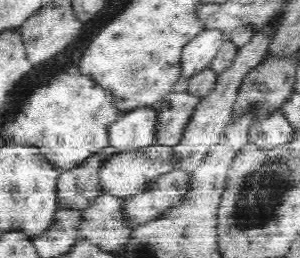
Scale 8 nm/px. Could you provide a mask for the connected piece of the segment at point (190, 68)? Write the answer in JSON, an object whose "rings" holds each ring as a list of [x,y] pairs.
{"rings":[[[205,30],[193,37],[193,41],[183,47],[178,79],[191,79],[203,68],[209,67],[223,39],[221,33]]]}

